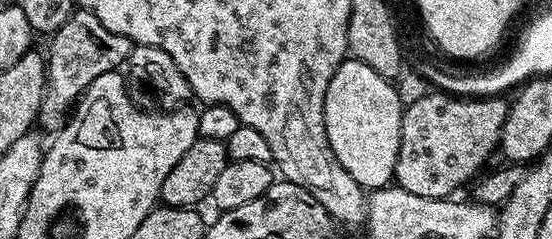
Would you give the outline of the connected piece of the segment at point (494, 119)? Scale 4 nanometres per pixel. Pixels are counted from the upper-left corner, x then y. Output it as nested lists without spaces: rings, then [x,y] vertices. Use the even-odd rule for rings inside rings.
[[[440,91],[428,92],[410,105],[408,102],[401,114],[395,181],[400,188],[411,191],[411,195],[449,197],[456,194],[453,192],[460,185],[468,186],[486,168],[484,165],[492,159],[493,153],[495,157],[505,120],[509,118],[510,102],[501,95],[474,99]]]

